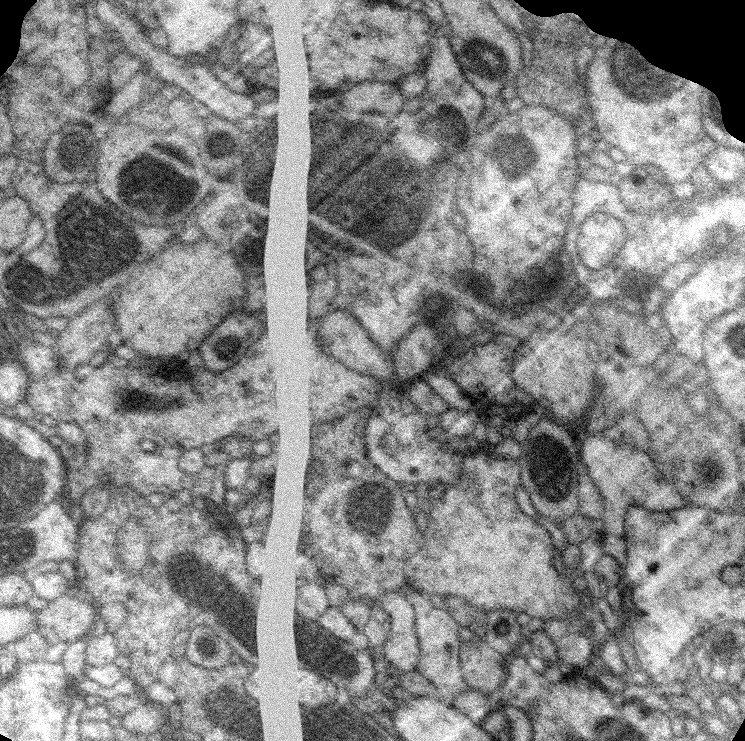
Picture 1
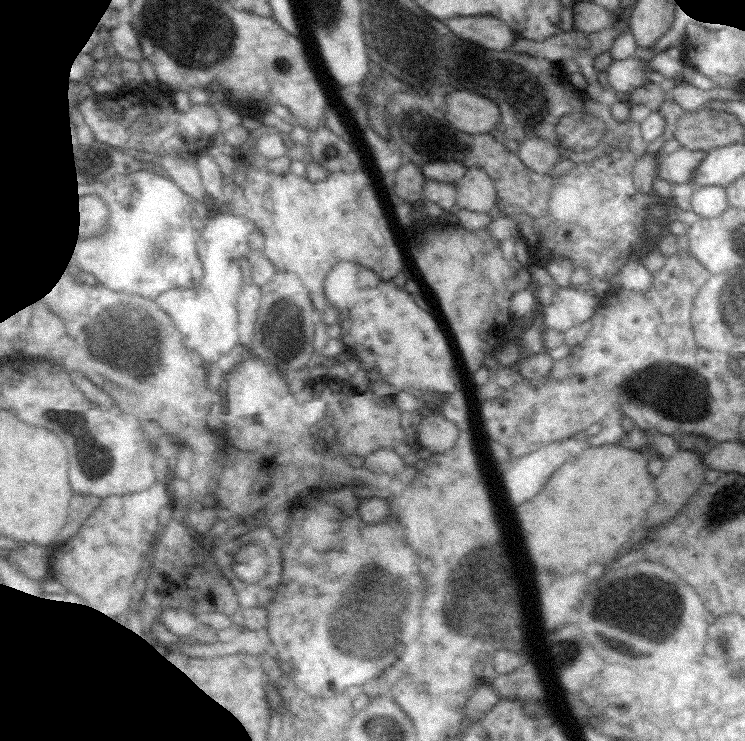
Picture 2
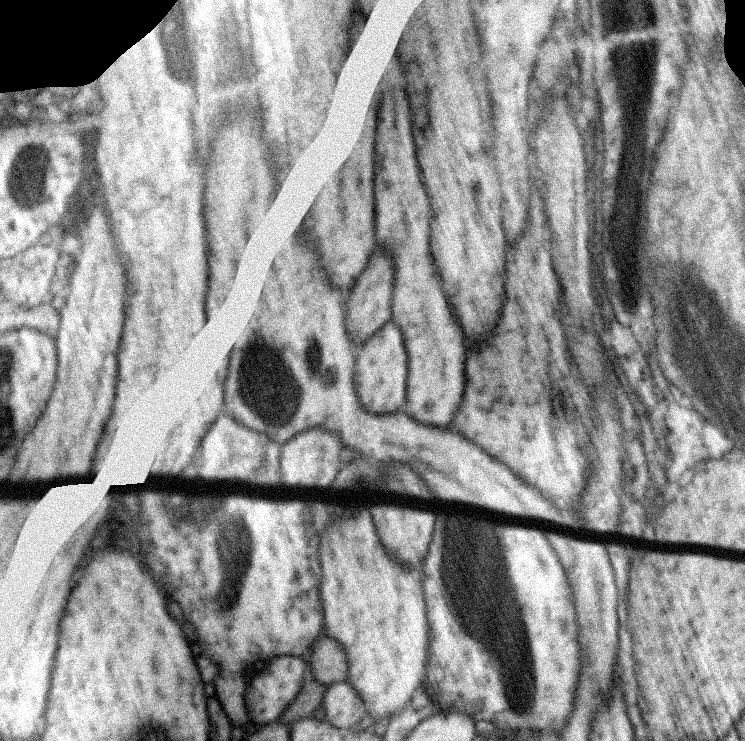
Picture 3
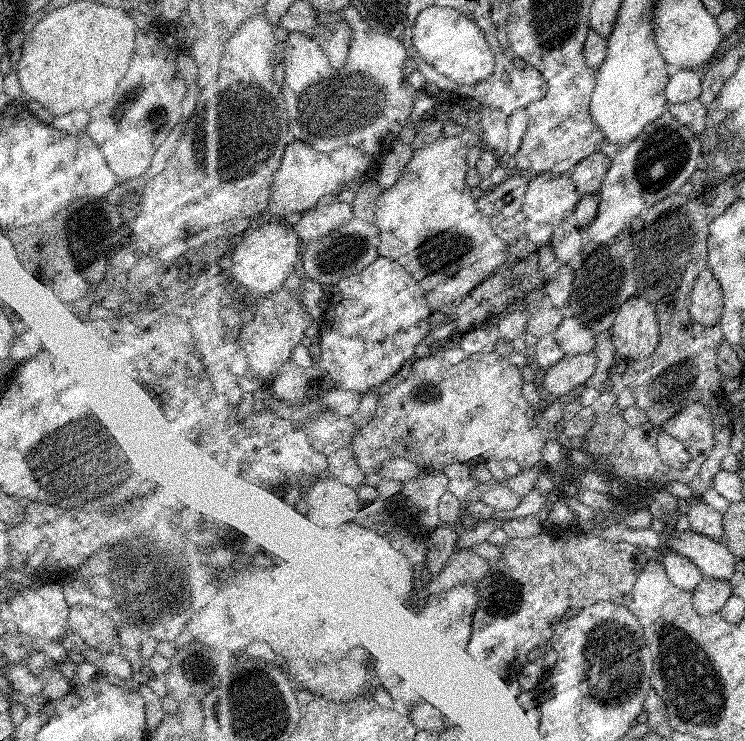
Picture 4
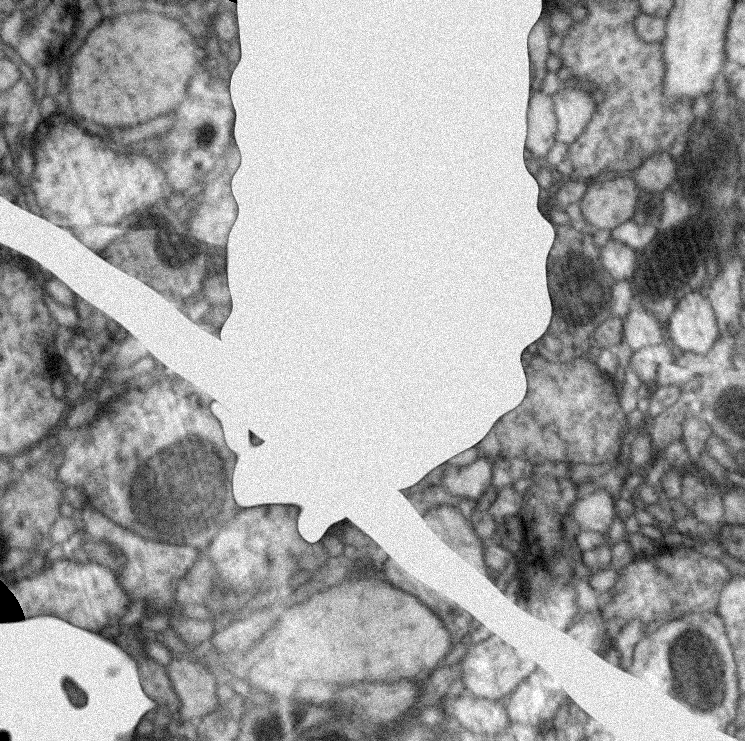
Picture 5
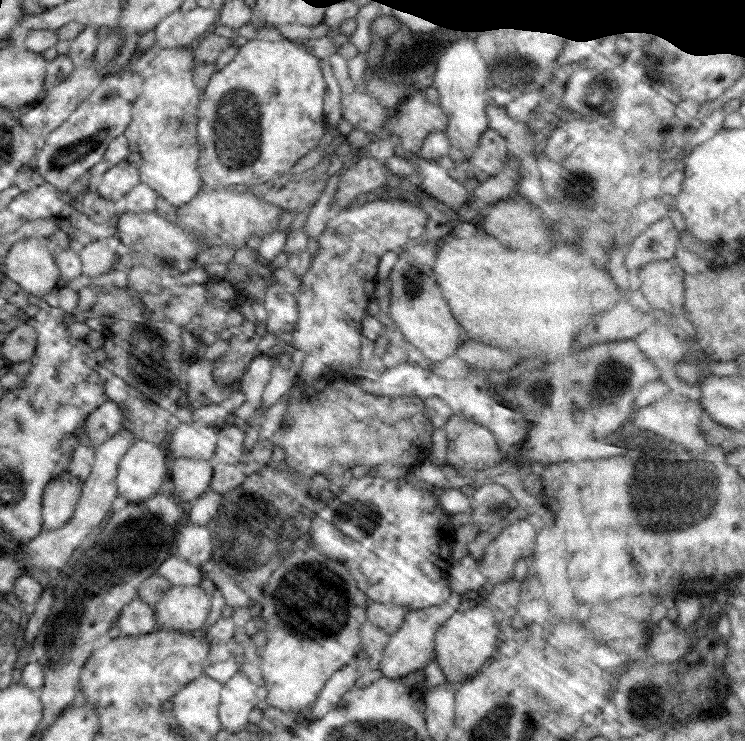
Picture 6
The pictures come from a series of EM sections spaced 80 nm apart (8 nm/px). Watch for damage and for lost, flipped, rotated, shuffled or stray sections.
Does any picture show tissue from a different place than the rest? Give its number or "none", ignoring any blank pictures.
3

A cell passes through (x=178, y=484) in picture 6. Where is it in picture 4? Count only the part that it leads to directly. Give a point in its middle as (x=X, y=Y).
(x=576, y=337)

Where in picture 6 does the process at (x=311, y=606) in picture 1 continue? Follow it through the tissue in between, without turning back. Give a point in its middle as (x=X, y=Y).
(x=187, y=440)

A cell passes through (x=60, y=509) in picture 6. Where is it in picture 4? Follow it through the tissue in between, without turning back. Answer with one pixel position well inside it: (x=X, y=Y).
(x=708, y=306)

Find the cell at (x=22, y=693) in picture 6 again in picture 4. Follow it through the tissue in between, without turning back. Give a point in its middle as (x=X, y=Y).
(x=688, y=35)

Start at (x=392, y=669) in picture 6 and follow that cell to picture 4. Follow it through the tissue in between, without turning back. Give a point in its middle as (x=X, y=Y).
(x=319, y=223)

